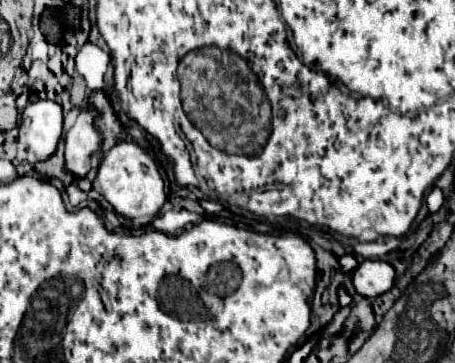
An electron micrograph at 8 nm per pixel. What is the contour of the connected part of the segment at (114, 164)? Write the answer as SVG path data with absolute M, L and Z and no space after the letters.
M119 143L107 153L107 157L103 157L93 189L99 191L107 203L111 203L117 215L129 221L137 221L141 217L145 221L153 219L165 203L165 185L157 171L157 161L135 143Z

